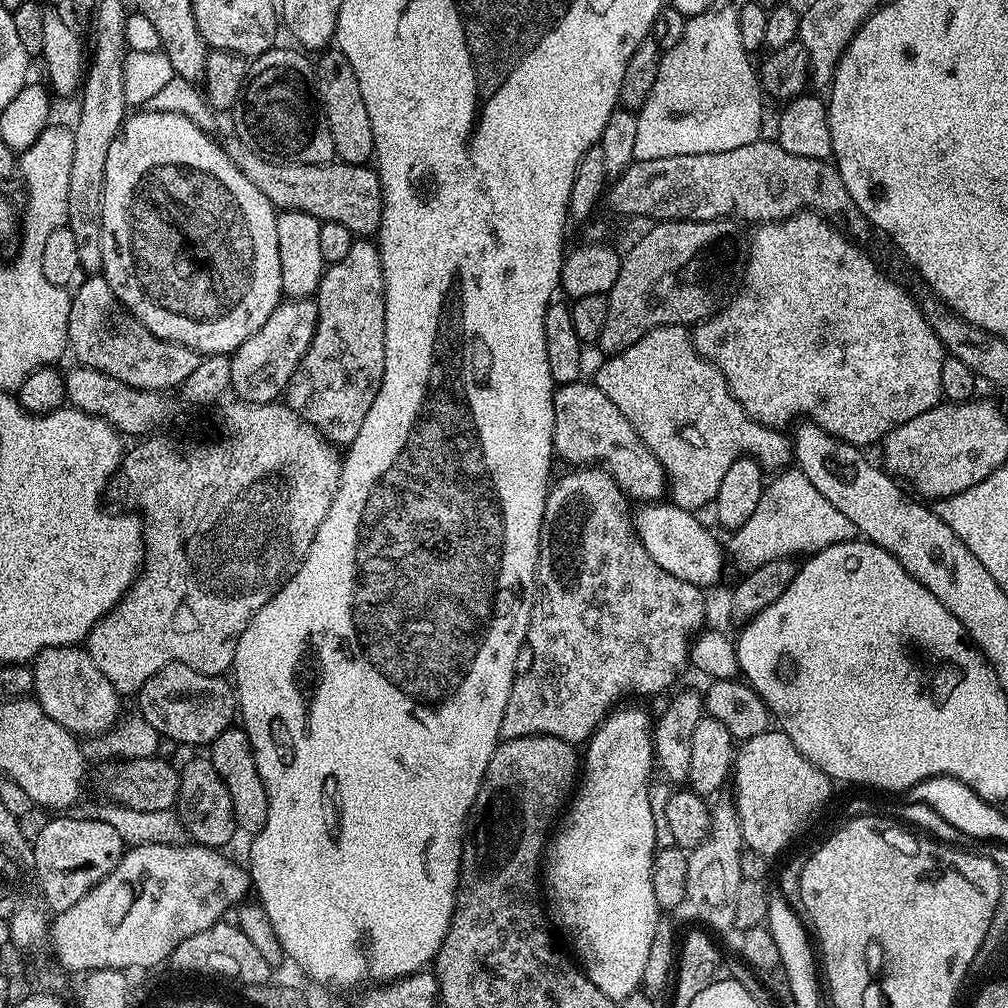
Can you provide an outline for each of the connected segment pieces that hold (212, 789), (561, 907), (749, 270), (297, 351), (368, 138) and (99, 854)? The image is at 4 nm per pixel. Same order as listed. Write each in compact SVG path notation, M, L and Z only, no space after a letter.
M208 758L190 761L185 768L179 769L179 773L180 785L174 811L180 817L187 839L207 848L224 850L237 828L234 818L234 802L230 802L230 790L226 790L226 782L222 782L222 778L218 778L218 770L214 770L212 761Z
M624 707L609 712L586 742L588 765L585 768L583 765L582 779L542 860L542 896L551 927L568 939L575 963L590 978L590 982L594 982L606 998L617 1002L625 1000L641 987L650 942L658 921L654 886L650 882L652 858L657 847L654 819L647 798L647 788L654 776L654 720L640 708Z
M807 210L798 212L789 220L782 220L779 222L764 222L759 225L760 228L752 236L752 249L748 252L748 265L744 268L744 284L745 288L740 293L733 295L721 307L720 311L715 316L709 316L706 320L701 320L699 324L691 329L690 335L692 337L692 345L698 350L698 354L704 360L708 360L713 366L724 375L726 382L730 386L730 390L734 394L734 398L746 410L746 414L750 418L754 418L760 424L765 424L768 428L778 428L781 430L787 429L787 424L791 425L797 418L803 418L805 421L817 424L821 430L828 432L831 436L837 436L839 440L844 440L848 444L855 444L857 446L865 446L864 444L872 444L883 441L884 436L890 430L894 430L898 426L902 426L906 422L910 422L910 418L918 418L918 414L926 414L926 410L930 410L936 404L941 403L942 397L940 391L942 390L942 362L946 359L946 349L944 343L938 338L938 334L934 334L934 330L930 326L930 322L924 320L924 311L920 308L917 297L912 297L902 285L896 280L891 280L862 249L856 244L851 244L838 229L835 228L831 219L820 216L817 212L809 212Z
M285 299L273 310L270 318L262 322L258 331L250 334L250 338L246 338L246 342L242 342L242 346L231 353L231 391L237 392L240 395L237 397L246 404L271 404L279 401L285 395L298 362L302 362L317 326L318 306L315 299Z
M324 50L319 53L315 65L316 94L324 107L337 157L346 164L368 164L376 151L374 130L370 126L370 114L366 114L362 86L358 86L358 78L354 74L354 66L350 66L350 58L346 58L346 54L339 50Z
M60 814L57 820L48 820L36 832L36 840L31 841L32 854L30 864L36 867L36 880L40 883L40 892L44 895L43 903L53 913L65 912L74 906L87 892L94 890L102 878L106 878L118 866L118 862L124 856L126 845L118 836L113 827L106 822L72 816L76 814Z

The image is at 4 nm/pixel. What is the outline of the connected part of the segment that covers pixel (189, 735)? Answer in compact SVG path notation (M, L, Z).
M168 664L162 670L158 670L158 674L151 676L141 686L138 699L140 699L139 715L157 731L158 736L165 741L177 740L180 744L211 745L212 741L218 738L218 734L233 727L238 716L236 689L224 676L195 672L193 668L185 664Z

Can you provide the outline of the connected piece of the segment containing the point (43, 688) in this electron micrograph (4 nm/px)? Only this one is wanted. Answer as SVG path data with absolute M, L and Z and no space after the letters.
M75 645L48 647L36 656L30 671L34 674L32 691L36 703L73 735L100 735L119 721L121 695L95 665L87 649Z

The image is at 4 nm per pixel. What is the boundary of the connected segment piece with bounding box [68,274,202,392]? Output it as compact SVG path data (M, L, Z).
M88 274L75 285L71 293L70 322L68 323L68 346L71 355L76 355L85 368L102 370L118 382L126 382L142 390L164 392L168 388L179 389L198 370L201 353L192 348L184 352L186 346L158 338L138 322L121 304L110 290L103 274Z

